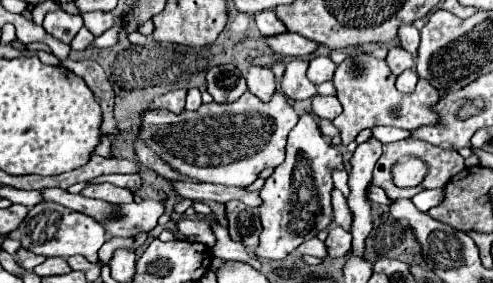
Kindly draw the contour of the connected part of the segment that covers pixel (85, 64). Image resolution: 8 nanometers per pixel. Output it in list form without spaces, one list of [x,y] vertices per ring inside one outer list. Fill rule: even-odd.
[[[63,60],[61,66],[65,66],[67,70],[75,72],[77,76],[81,76],[87,86],[93,90],[97,102],[101,104],[103,110],[103,124],[101,130],[107,136],[119,136],[119,128],[117,128],[117,120],[113,118],[113,106],[115,106],[115,92],[113,86],[105,74],[105,70],[93,62],[93,60],[83,60],[83,62],[75,62],[75,60]]]

